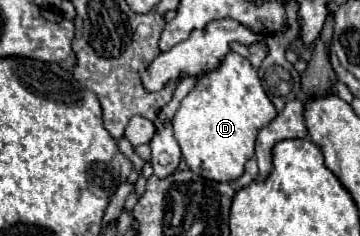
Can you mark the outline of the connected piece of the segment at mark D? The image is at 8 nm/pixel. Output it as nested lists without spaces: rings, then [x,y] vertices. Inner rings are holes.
[[[229,52],[221,64],[205,72],[183,98],[173,118],[173,130],[183,158],[195,174],[215,182],[233,182],[243,174],[245,162],[255,156],[255,138],[259,130],[275,116],[277,110],[267,98],[257,70],[247,58]]]

